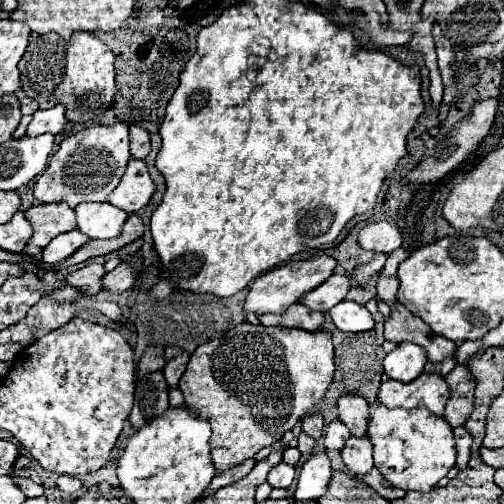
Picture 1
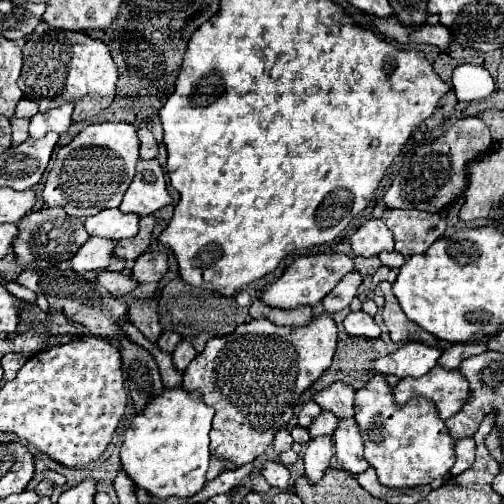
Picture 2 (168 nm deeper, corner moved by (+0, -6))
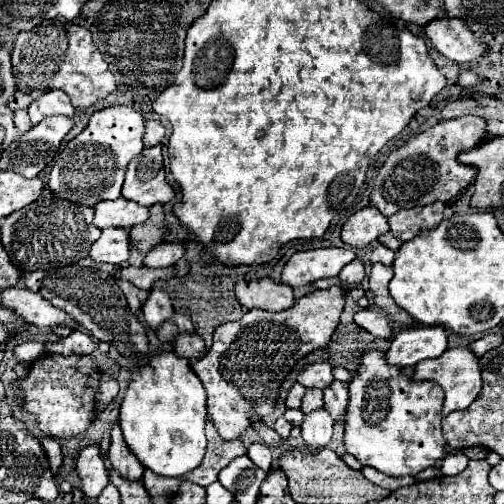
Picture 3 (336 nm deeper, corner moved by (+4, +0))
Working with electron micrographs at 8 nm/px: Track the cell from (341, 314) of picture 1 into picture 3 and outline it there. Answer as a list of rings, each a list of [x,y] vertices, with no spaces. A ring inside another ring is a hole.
[[[358,310],[354,314],[354,322],[360,328],[374,334],[376,338],[388,338],[390,332],[392,332],[388,318],[382,312],[376,312],[376,310]]]

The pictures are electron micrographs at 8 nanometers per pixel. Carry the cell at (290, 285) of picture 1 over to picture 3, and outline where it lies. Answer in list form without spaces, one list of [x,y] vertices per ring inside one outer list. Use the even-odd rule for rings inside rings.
[[[316,248],[294,252],[282,270],[282,284],[292,288],[312,286],[320,278],[334,278],[340,270],[354,260],[356,254],[350,248]]]

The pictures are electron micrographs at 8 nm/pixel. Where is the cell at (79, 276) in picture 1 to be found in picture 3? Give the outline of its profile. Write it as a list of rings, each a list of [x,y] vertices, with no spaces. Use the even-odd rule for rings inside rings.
[[[126,266],[126,268],[118,268],[114,278],[118,280],[126,280],[132,282],[138,288],[146,288],[150,290],[154,286],[154,282],[158,280],[168,280],[174,276],[174,268],[162,268],[162,270],[152,270],[152,268],[134,268],[134,266]]]

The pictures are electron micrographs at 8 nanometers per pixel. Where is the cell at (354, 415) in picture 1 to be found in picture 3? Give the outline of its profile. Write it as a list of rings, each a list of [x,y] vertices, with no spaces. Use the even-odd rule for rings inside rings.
[[[326,362],[310,364],[310,366],[306,366],[306,368],[298,374],[298,382],[300,382],[304,388],[326,390],[326,388],[332,386],[332,382],[334,382],[332,366],[326,364]]]

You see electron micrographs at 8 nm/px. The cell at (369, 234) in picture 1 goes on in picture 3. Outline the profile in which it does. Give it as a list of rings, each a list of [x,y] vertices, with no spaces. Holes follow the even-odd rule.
[[[362,208],[342,226],[342,240],[354,248],[366,248],[386,232],[388,218],[378,208]]]

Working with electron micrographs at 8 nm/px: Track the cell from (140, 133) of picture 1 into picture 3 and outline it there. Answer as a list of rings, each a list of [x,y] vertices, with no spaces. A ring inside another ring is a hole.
[[[148,120],[146,132],[144,132],[144,138],[142,138],[144,146],[156,146],[156,144],[160,144],[162,138],[164,138],[164,126],[156,120]]]

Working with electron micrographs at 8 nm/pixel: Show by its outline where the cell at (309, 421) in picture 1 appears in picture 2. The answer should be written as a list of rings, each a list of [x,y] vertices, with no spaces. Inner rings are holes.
[[[308,400],[308,402],[304,402],[302,406],[300,406],[300,412],[298,412],[298,426],[302,426],[302,428],[308,428],[310,426],[310,422],[316,418],[320,414],[320,406],[314,402],[314,400]]]

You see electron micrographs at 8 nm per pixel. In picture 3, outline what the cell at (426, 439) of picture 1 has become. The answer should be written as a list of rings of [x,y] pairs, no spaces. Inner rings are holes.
[[[370,350],[362,356],[358,366],[358,374],[350,382],[350,398],[348,398],[348,416],[346,416],[346,432],[344,444],[346,450],[364,466],[372,466],[386,476],[416,476],[418,472],[436,466],[444,456],[446,442],[442,438],[442,402],[444,394],[434,382],[414,382],[408,376],[402,376],[400,368],[388,366],[384,360],[384,350]]]

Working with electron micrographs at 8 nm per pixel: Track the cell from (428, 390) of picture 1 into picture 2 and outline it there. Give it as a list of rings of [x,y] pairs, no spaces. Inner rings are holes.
[[[434,366],[422,378],[404,378],[394,388],[394,398],[402,406],[410,398],[426,396],[436,402],[440,418],[446,420],[462,410],[468,400],[468,380],[460,374],[460,370],[446,370],[442,366]]]

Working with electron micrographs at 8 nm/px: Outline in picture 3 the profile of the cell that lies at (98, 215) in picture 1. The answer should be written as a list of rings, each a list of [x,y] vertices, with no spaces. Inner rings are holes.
[[[126,198],[118,200],[102,200],[94,206],[94,226],[96,228],[124,228],[130,230],[136,224],[142,224],[148,220],[148,208],[140,206],[136,202],[130,202]]]

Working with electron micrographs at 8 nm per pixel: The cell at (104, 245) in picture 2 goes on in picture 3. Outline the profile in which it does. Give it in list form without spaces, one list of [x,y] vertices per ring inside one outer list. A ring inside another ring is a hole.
[[[104,228],[102,236],[92,244],[90,258],[96,262],[110,262],[120,266],[128,260],[130,254],[130,240],[124,228]]]

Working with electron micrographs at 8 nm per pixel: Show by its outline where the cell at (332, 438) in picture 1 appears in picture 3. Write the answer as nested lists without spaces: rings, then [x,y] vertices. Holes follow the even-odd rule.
[[[306,390],[306,396],[302,398],[302,406],[300,410],[304,414],[310,414],[310,412],[316,412],[324,406],[324,400],[322,400],[322,390]]]

